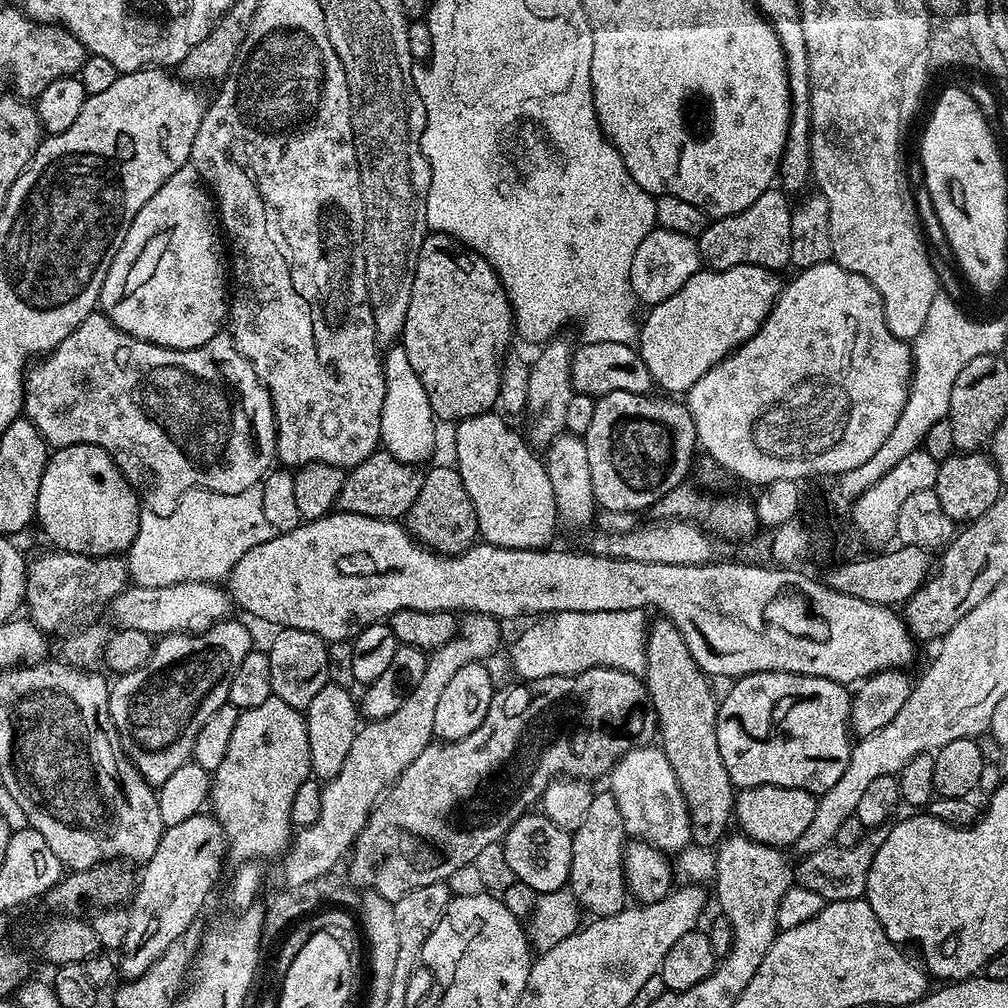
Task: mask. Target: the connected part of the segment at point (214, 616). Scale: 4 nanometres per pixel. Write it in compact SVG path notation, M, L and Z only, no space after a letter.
M187 580L174 586L129 586L110 601L111 608L120 628L142 630L153 638L173 632L205 632L234 612L231 595L219 583L207 580Z

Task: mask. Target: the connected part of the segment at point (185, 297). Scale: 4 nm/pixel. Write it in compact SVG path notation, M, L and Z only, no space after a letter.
M191 162L182 165L177 172L170 174L170 178L158 190L158 194L154 194L154 198L150 198L150 202L146 202L146 206L142 206L142 210L138 210L138 214L134 218L134 222L130 226L130 230L126 234L126 238L122 242L122 246L118 250L118 254L114 258L114 262L110 266L110 270L106 274L106 282L102 282L102 290L100 291L99 311L105 316L114 327L122 330L126 334L130 334L139 340L145 340L151 344L157 344L163 348L177 348L178 350L190 350L202 346L206 342L210 342L210 338L214 338L222 331L223 322L230 312L230 280L226 275L226 264L220 261L220 248L216 245L216 232L218 236L218 212L214 207L213 197L210 195L209 189L203 180L200 179L198 170Z

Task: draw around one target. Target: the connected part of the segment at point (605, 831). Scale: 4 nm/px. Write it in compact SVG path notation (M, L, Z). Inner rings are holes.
M611 791L596 792L594 802L590 802L590 814L586 822L571 833L572 857L568 871L567 887L585 913L593 912L593 917L613 916L626 907L626 885L624 882L624 850L626 833L622 810L614 802Z

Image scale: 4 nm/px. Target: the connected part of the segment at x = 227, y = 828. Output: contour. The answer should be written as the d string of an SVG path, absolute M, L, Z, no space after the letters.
M271 696L262 702L262 706L245 708L234 725L234 734L230 734L230 747L222 766L214 774L210 793L210 808L216 820L222 826L226 841L226 852L236 862L256 862L259 856L276 856L288 848L294 835L294 825L290 818L290 806L298 786L312 776L310 766L310 742L304 721L305 713L294 706L286 706L282 698Z

